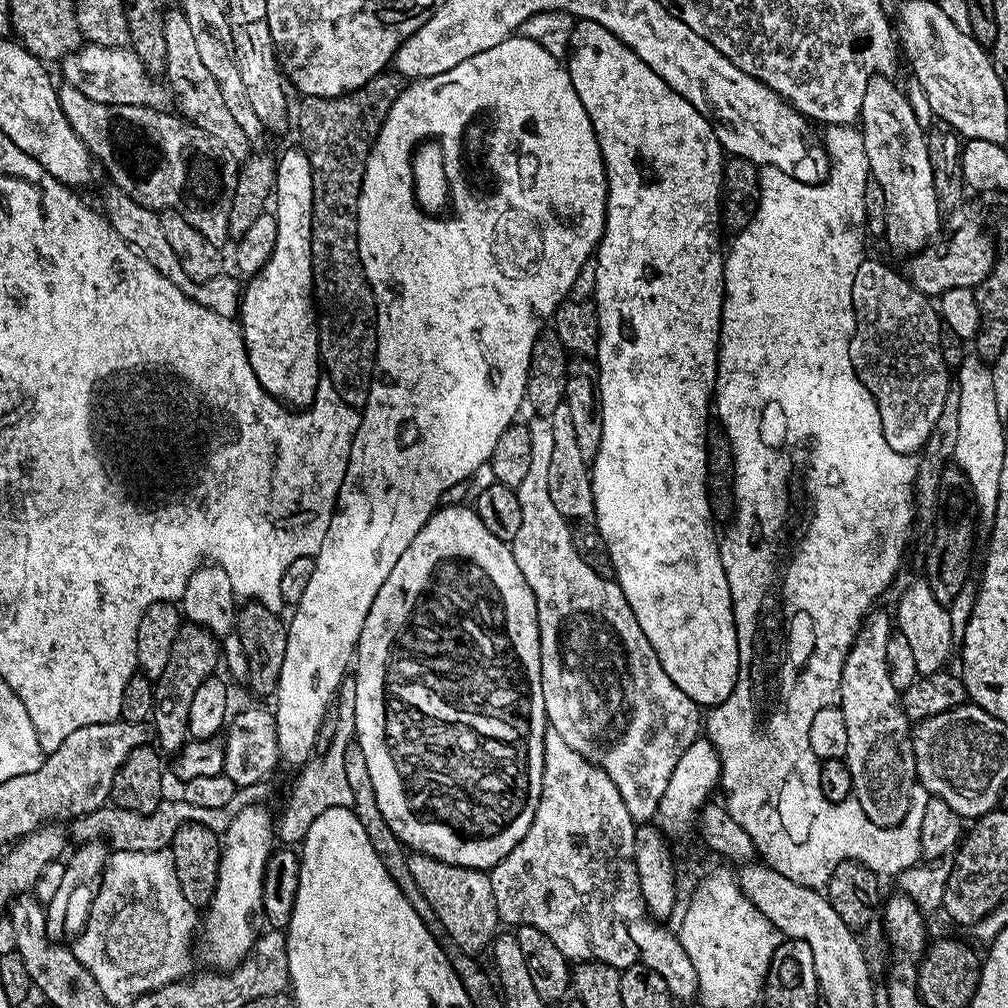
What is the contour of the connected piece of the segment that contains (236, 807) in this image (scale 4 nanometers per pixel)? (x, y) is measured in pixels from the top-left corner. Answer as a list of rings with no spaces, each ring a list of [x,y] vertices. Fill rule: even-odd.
[[[267,783],[252,784],[248,788],[237,788],[234,798],[230,798],[227,808],[206,810],[194,806],[182,798],[176,800],[161,799],[153,812],[135,812],[115,806],[105,806],[88,812],[85,816],[75,817],[70,824],[70,836],[77,840],[77,845],[88,846],[93,842],[106,842],[109,849],[118,852],[162,852],[171,845],[174,834],[183,824],[201,824],[217,834],[222,834],[232,822],[233,814],[241,812],[246,806],[261,803],[268,792]],[[108,840],[108,841],[104,841]]]

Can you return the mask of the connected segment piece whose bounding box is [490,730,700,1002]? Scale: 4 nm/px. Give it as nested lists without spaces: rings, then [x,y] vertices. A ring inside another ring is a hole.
[[[553,730],[545,731],[544,773],[542,774],[542,794],[538,802],[538,810],[534,814],[534,822],[530,822],[530,830],[526,830],[522,842],[518,842],[518,846],[514,846],[514,850],[510,850],[510,854],[506,854],[506,858],[502,858],[502,862],[498,862],[490,869],[492,885],[494,886],[494,902],[498,906],[498,914],[505,925],[525,924],[542,930],[542,934],[546,934],[546,938],[550,938],[550,942],[554,942],[554,946],[558,946],[558,950],[562,950],[562,954],[570,962],[595,962],[621,970],[635,964],[650,966],[650,970],[658,970],[658,974],[662,974],[662,978],[666,978],[666,986],[670,986],[673,1001],[680,1002],[680,1000],[692,999],[695,1001],[700,987],[698,986],[696,967],[694,962],[690,962],[690,954],[686,954],[686,950],[680,945],[679,935],[675,931],[667,932],[664,929],[665,925],[657,922],[646,911],[644,895],[640,889],[638,870],[636,869],[637,827],[637,821],[633,820],[630,810],[626,810],[626,802],[622,802],[622,794],[618,794],[618,786],[614,786],[614,782],[610,782],[604,769],[599,764],[591,764],[589,760],[582,758],[582,754],[578,754],[578,750],[572,750],[562,738],[562,734]]]

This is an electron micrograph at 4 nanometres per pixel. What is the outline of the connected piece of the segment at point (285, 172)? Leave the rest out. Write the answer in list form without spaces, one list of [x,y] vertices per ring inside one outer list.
[[[295,147],[279,154],[276,161],[274,213],[277,220],[277,242],[264,268],[253,275],[243,289],[238,323],[244,332],[248,361],[258,382],[285,405],[304,410],[316,396],[316,388],[322,379],[322,365],[318,312],[314,307],[312,287],[312,171],[310,158],[306,158],[303,147]]]

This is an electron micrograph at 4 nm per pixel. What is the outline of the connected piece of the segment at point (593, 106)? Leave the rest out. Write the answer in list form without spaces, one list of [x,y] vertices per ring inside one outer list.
[[[581,20],[573,27],[572,42],[570,51],[566,57],[566,67],[570,78],[574,82],[574,90],[578,90],[578,98],[582,98],[582,106],[586,106],[586,114],[590,114],[590,122],[594,126],[594,134],[598,138],[598,146],[602,150],[602,158],[604,159],[604,168],[608,171],[608,209],[606,210],[606,218],[604,219],[604,236],[594,253],[596,261],[596,294],[594,303],[596,313],[598,314],[598,326],[600,327],[600,338],[596,341],[595,362],[596,368],[600,372],[600,417],[602,418],[602,442],[598,446],[598,454],[590,461],[590,471],[592,474],[592,493],[594,494],[594,523],[596,529],[602,534],[602,542],[606,542],[606,550],[610,550],[610,562],[614,566],[615,581],[620,585],[622,594],[626,594],[626,602],[630,602],[630,610],[634,610],[634,618],[638,618],[638,626],[642,626],[642,634],[646,634],[646,638],[650,642],[650,646],[654,646],[654,654],[658,654],[658,662],[662,662],[662,670],[666,670],[666,674],[670,674],[670,679],[678,686],[679,690],[690,698],[699,706],[715,706],[722,703],[723,700],[730,698],[730,694],[736,685],[738,678],[738,670],[740,669],[740,647],[738,646],[738,636],[736,635],[736,623],[734,622],[734,610],[732,609],[732,595],[730,594],[730,582],[726,580],[726,570],[722,566],[722,558],[720,557],[721,541],[716,540],[716,528],[714,517],[710,510],[710,502],[708,501],[708,457],[709,449],[704,449],[704,435],[708,432],[708,412],[710,416],[710,405],[714,400],[714,389],[716,387],[716,363],[720,361],[720,319],[722,318],[722,310],[724,309],[724,258],[725,253],[720,252],[720,232],[722,233],[722,189],[724,186],[724,162],[726,153],[720,147],[718,138],[712,129],[712,123],[702,114],[698,114],[698,110],[694,110],[694,106],[690,106],[690,102],[686,102],[686,98],[682,98],[682,94],[678,94],[670,86],[666,86],[666,82],[662,82],[662,78],[658,78],[658,74],[654,74],[654,70],[650,70],[650,66],[646,66],[646,62],[642,62],[642,58],[638,58],[638,54],[634,54],[634,50],[630,50],[630,46],[626,46],[618,38],[614,38],[614,34],[610,34],[610,30],[606,30],[606,26],[598,26],[589,20]]]

